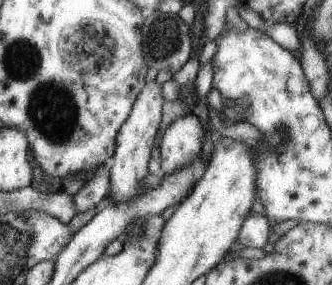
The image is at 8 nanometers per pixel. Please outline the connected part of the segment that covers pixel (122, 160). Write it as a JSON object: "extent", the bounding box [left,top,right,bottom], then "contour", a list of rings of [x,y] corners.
{"extent":[108,80,162,204],"contour":[[[154,80],[146,82],[132,102],[124,123],[118,128],[115,135],[115,148],[108,162],[109,188],[112,194],[110,204],[125,202],[144,191],[138,184],[147,173],[146,164],[150,159],[152,141],[160,125],[162,100],[161,86]]]}

